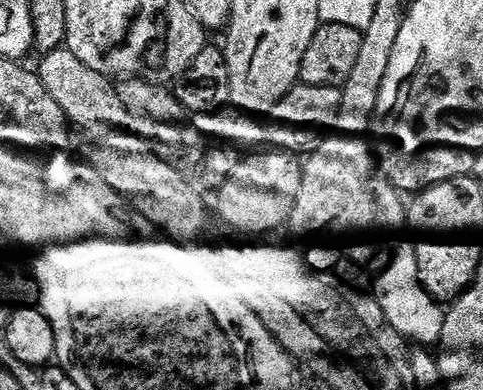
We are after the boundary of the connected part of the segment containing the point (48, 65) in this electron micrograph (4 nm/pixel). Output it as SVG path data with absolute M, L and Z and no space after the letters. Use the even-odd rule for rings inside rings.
M64 47L51 51L50 53L44 54L40 58L41 66L39 66L39 72L43 79L43 87L47 87L47 91L51 95L51 99L55 99L55 103L59 103L59 107L63 107L63 111L67 115L67 119L74 126L82 125L85 129L93 129L96 125L109 125L105 127L125 127L129 124L129 116L127 115L127 107L123 107L123 99L121 98L120 88L110 78L104 77L99 71L91 71L91 67L87 67L87 63L79 63L79 59L75 59L75 55L71 55L71 51Z

